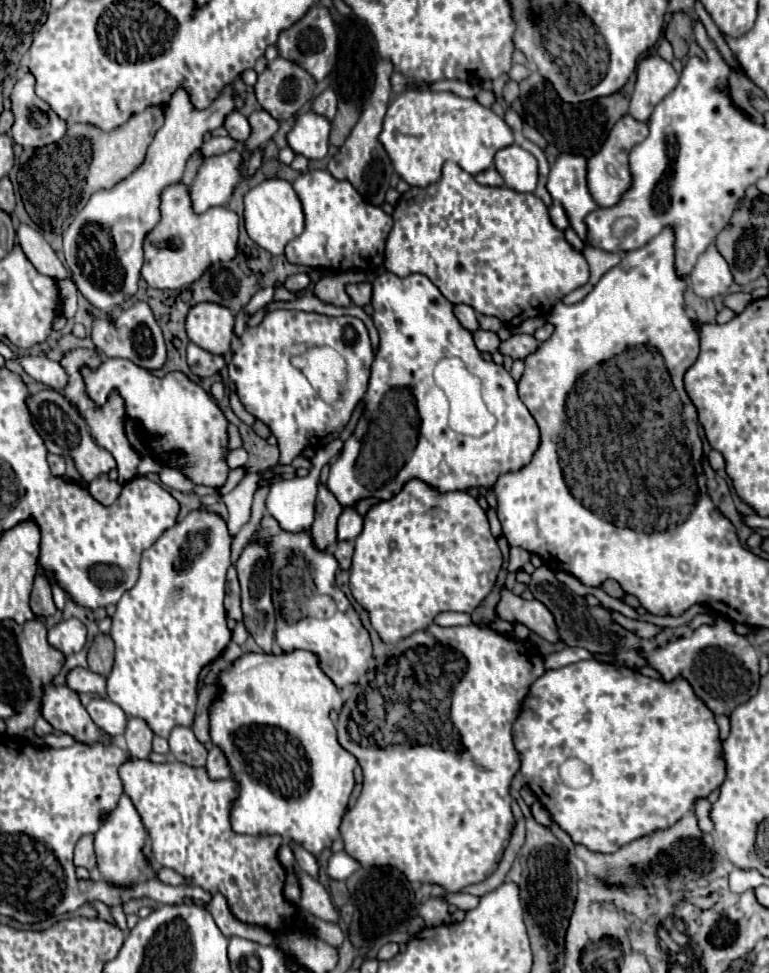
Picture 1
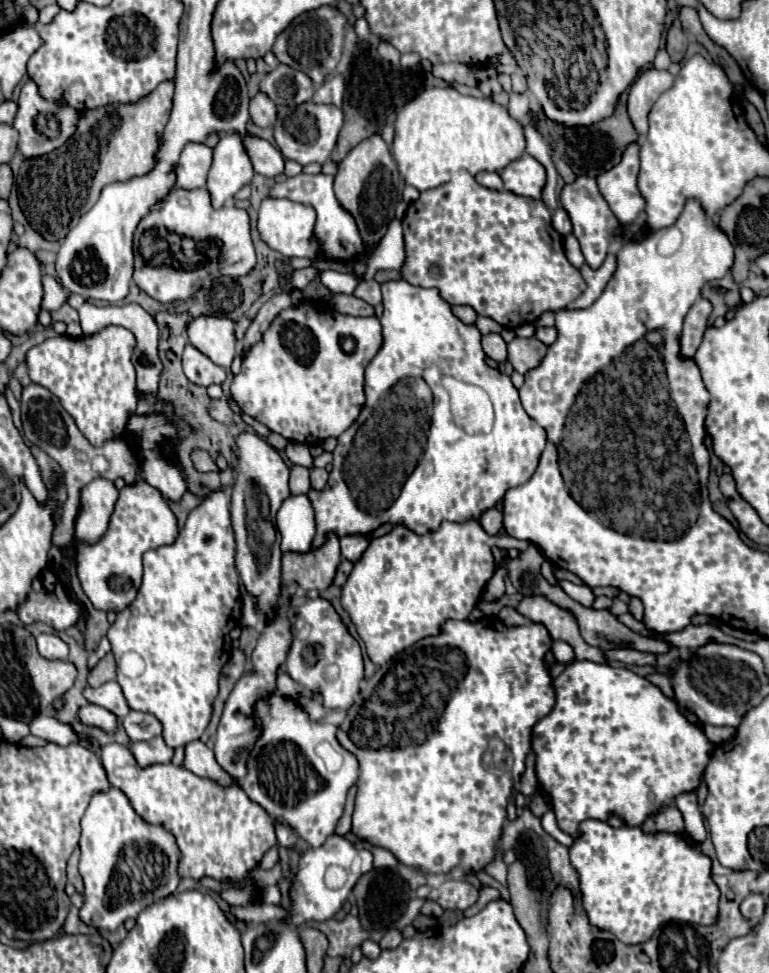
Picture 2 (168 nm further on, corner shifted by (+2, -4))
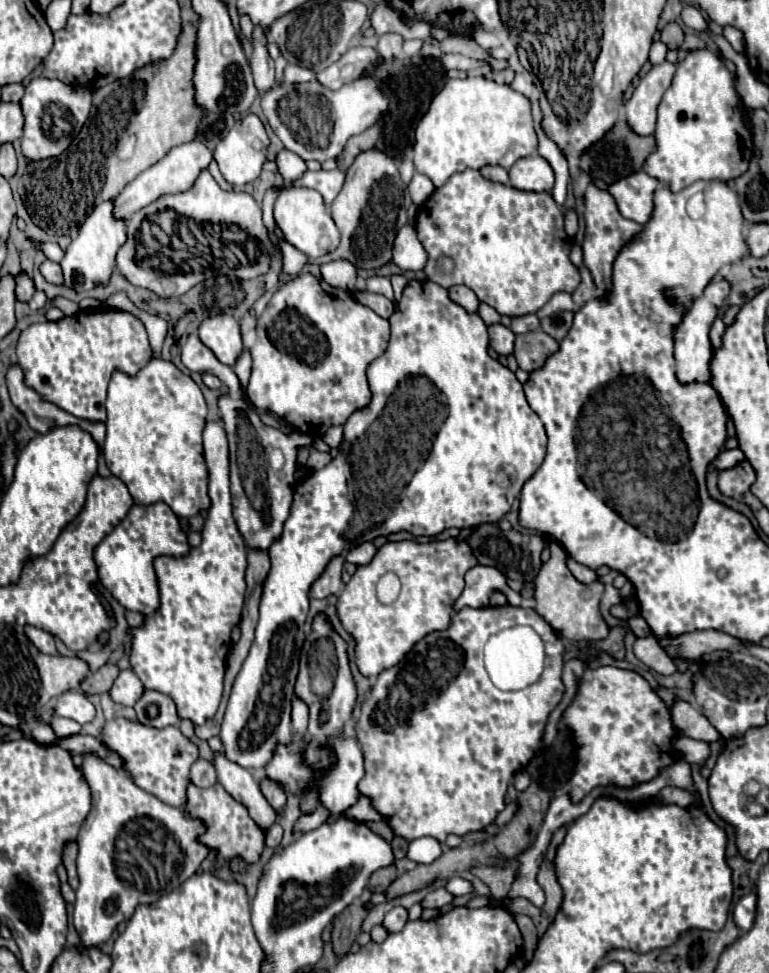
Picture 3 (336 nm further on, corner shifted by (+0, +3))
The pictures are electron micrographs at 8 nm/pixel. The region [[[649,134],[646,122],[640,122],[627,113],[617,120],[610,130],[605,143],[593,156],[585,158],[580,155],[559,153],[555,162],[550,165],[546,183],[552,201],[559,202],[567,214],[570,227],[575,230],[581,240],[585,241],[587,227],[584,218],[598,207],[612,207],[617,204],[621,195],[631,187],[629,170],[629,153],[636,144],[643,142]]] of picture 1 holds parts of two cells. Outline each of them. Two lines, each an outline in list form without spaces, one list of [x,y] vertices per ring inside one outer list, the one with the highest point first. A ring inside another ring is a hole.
[[[627,113],[617,120],[612,130],[610,130],[605,143],[601,145],[598,152],[593,156],[586,158],[587,174],[586,180],[588,181],[588,190],[596,200],[598,207],[612,207],[617,204],[621,195],[631,187],[631,173],[629,170],[629,153],[636,144],[643,142],[649,134],[649,127],[646,122],[640,122],[633,118],[631,114]]]
[[[559,153],[550,165],[546,183],[552,201],[559,202],[567,214],[570,227],[585,241],[587,227],[584,218],[598,208],[588,190],[587,162],[580,155]]]

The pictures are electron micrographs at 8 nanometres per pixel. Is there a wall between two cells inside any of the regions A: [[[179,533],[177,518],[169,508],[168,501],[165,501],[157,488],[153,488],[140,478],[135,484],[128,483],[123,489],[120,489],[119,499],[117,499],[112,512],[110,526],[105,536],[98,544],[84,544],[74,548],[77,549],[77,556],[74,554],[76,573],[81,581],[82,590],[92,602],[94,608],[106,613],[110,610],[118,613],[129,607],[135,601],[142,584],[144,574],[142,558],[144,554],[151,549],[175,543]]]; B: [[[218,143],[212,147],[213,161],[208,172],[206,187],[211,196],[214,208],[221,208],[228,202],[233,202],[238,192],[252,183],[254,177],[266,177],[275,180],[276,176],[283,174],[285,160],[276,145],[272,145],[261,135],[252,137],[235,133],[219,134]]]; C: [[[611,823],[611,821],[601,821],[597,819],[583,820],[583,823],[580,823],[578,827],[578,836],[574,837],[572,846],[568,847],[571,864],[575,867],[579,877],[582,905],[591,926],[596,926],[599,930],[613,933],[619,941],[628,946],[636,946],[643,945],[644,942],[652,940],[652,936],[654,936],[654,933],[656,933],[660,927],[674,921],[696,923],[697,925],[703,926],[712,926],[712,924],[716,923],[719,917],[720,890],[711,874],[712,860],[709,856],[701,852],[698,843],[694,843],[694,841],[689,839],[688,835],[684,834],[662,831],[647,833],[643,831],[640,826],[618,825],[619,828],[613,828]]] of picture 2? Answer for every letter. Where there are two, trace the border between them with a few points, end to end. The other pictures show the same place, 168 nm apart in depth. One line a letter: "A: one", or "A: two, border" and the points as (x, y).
A: one
B: two, border (244, 135), (243, 147), (257, 175)
C: one

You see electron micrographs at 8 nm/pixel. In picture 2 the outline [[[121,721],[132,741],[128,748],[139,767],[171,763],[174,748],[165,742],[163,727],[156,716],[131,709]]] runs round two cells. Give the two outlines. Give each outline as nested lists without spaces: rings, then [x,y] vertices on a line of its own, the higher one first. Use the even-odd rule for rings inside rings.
[[[131,709],[131,712],[121,721],[132,742],[151,740],[163,733],[163,727],[159,720],[149,712]]]
[[[163,735],[147,741],[131,742],[128,748],[141,768],[171,763],[174,755],[174,748],[168,746]]]

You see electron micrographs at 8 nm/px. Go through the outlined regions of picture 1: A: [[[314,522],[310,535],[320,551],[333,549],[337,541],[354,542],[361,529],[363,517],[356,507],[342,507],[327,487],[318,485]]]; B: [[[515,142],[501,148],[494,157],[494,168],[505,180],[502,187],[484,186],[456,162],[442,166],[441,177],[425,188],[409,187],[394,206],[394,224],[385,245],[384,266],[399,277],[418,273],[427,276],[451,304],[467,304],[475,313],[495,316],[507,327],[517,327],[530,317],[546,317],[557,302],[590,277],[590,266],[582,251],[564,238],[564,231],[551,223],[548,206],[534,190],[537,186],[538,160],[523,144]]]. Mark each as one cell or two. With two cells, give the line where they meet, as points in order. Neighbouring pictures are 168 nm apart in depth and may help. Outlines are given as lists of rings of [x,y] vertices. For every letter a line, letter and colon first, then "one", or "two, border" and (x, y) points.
A: two, border (343, 507), (336, 520), (335, 528), (338, 540)
B: two, border (505, 186), (517, 191), (533, 193)

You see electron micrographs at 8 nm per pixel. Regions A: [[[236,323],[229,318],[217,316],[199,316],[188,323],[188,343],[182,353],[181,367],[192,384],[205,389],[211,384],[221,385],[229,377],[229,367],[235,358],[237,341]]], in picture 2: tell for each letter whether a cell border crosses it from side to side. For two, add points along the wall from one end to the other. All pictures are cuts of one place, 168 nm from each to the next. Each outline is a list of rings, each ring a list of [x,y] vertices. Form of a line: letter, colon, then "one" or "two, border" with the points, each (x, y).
A: two, border (188, 343), (192, 343), (215, 363), (227, 370)

